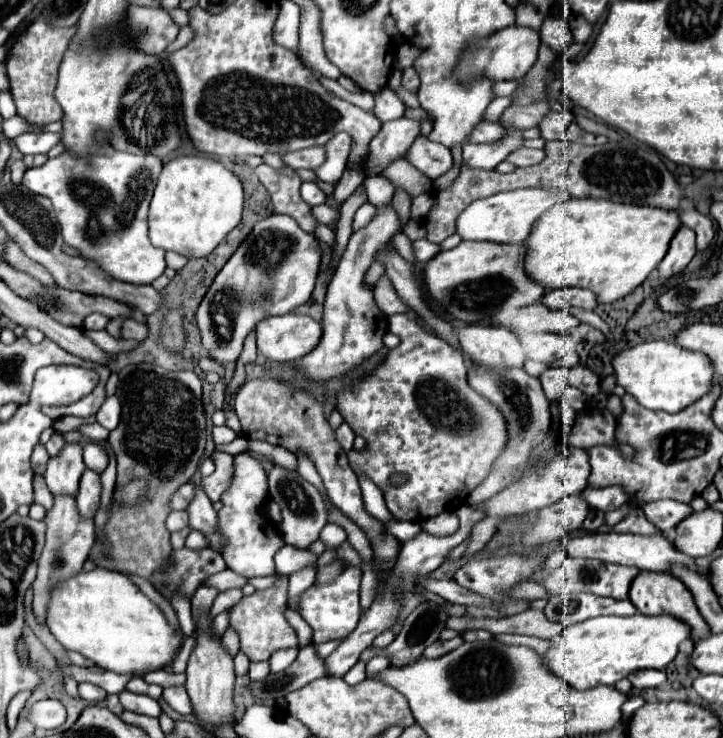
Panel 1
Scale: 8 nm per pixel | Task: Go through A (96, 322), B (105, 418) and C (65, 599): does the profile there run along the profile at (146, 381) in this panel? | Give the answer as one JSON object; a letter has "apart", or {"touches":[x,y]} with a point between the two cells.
{"A":"apart","B":{"touches":[120,414]},"C":{"touches":[114,570]}}

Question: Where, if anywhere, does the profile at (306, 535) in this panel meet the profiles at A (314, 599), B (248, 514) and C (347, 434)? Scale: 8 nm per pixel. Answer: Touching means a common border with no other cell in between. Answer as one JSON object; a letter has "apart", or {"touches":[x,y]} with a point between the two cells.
{"A":"apart","B":{"touches":[267,487]},"C":"apart"}

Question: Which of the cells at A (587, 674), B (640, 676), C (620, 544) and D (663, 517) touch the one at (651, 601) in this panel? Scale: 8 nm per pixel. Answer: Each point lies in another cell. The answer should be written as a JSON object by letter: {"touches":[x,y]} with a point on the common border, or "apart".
{"A":{"touches":[667,615]},"B":"apart","C":{"touches":[654,571]},"D":"apart"}

